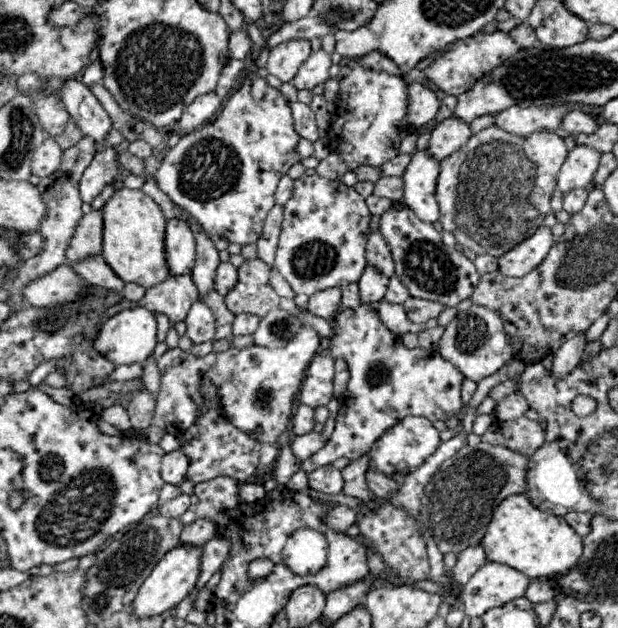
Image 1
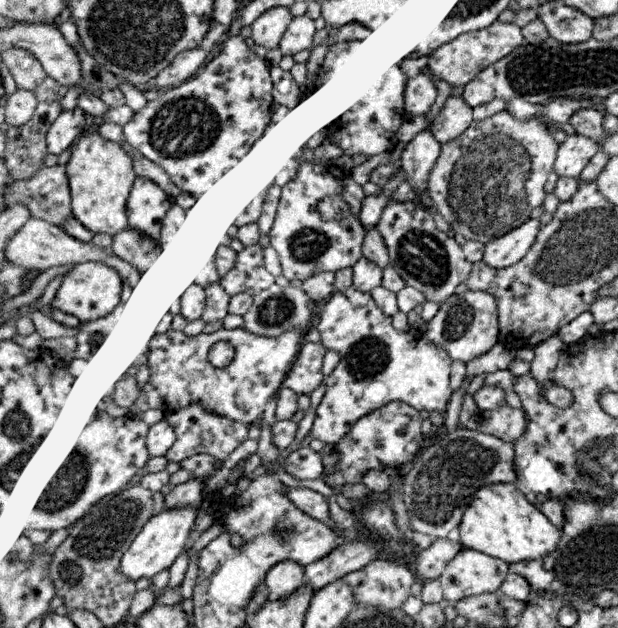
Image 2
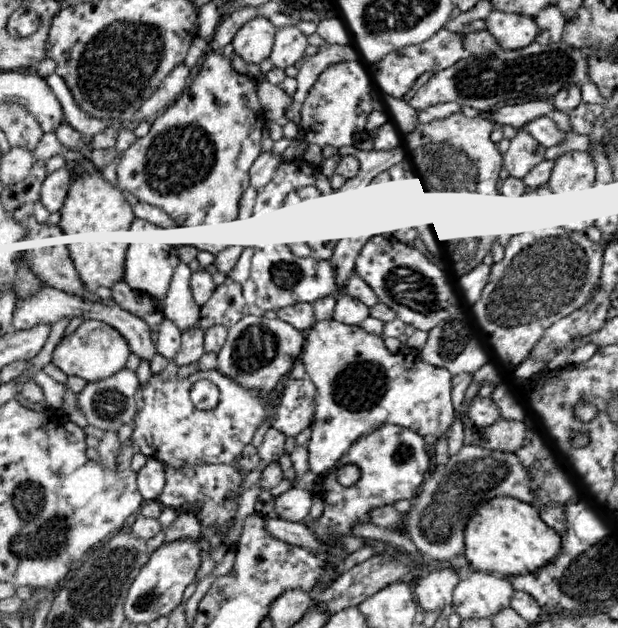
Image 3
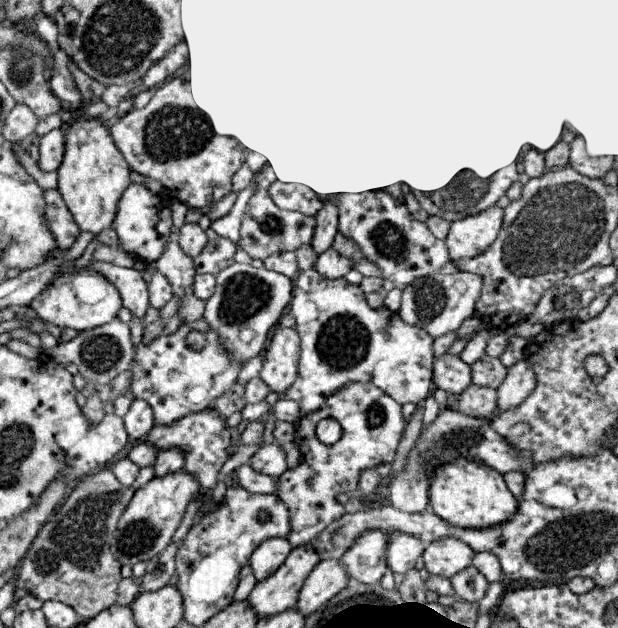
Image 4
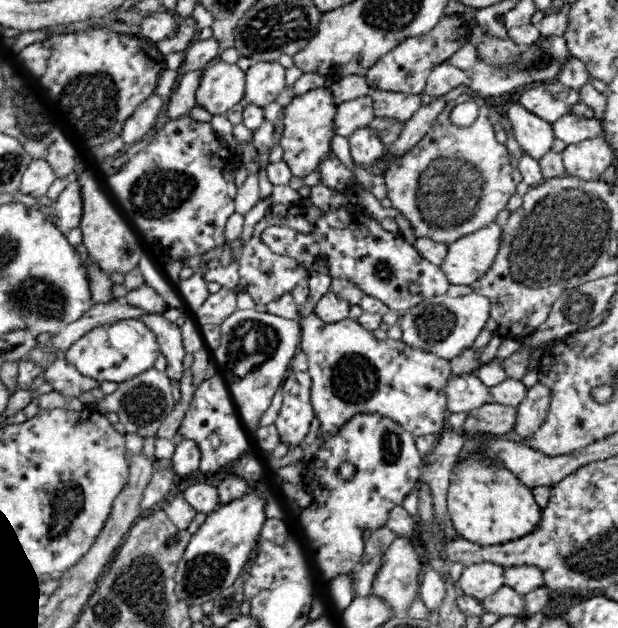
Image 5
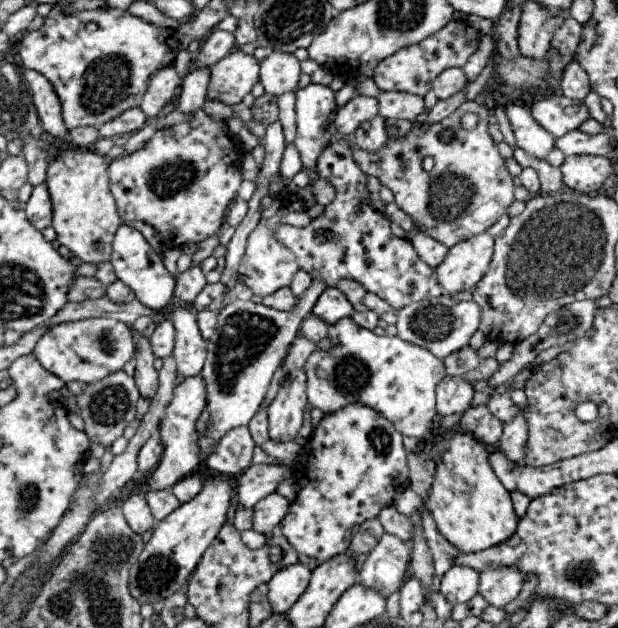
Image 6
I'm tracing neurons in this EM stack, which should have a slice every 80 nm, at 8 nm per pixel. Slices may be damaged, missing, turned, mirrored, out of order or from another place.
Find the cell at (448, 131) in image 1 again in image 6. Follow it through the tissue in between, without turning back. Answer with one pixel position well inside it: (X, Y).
(390, 105)

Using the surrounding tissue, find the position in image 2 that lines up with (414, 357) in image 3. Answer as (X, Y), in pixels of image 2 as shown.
(419, 332)

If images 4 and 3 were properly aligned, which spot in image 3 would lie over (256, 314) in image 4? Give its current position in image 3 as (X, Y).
(268, 367)

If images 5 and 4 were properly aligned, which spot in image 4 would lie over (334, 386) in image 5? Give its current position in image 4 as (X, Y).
(324, 346)

